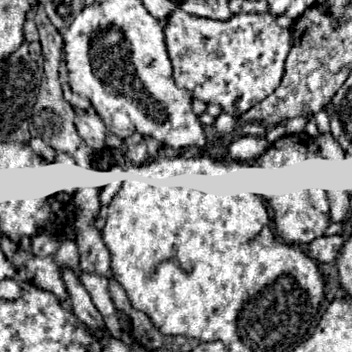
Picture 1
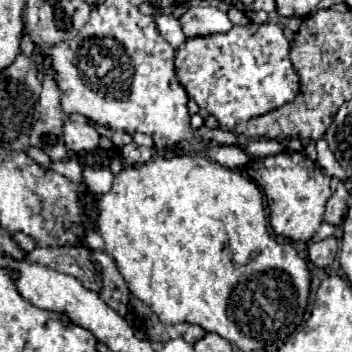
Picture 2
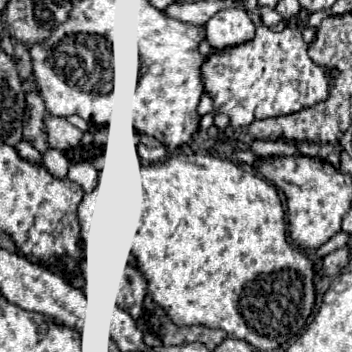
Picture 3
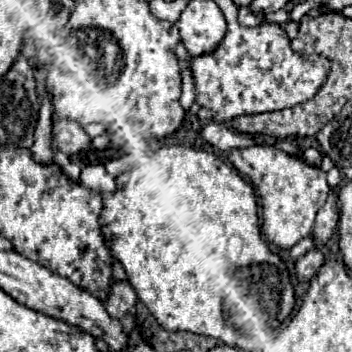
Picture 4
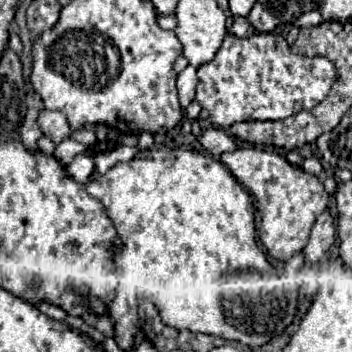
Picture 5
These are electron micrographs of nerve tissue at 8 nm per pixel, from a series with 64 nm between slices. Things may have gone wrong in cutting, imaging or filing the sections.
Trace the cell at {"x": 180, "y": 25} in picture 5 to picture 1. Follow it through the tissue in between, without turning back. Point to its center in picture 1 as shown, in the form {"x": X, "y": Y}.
{"x": 211, "y": 4}

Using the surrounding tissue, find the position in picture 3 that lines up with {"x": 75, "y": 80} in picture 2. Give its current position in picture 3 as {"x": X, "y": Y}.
{"x": 61, "y": 79}

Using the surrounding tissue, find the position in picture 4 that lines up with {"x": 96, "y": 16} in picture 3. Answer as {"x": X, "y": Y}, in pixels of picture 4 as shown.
{"x": 104, "y": 12}

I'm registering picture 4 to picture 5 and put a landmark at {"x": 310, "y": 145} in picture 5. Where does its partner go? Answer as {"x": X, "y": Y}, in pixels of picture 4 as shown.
{"x": 311, "y": 140}

